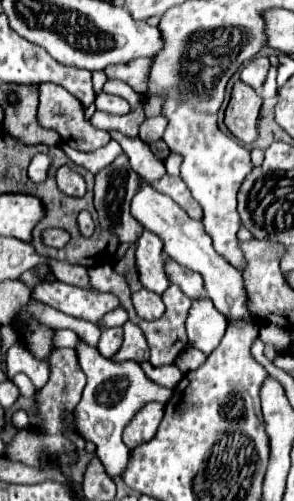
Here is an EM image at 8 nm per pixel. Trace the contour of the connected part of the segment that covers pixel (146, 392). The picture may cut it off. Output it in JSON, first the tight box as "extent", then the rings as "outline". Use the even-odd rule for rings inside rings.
{"extent":[74,341,172,478],"outline":[[[78,341],[76,355],[82,371],[86,373],[86,387],[82,401],[74,409],[76,431],[82,439],[92,441],[98,449],[96,455],[111,478],[122,475],[128,461],[128,447],[122,443],[122,429],[134,417],[134,413],[148,401],[166,403],[172,397],[172,391],[152,383],[136,361],[112,361],[100,355],[96,347],[90,347],[86,341]]]}

